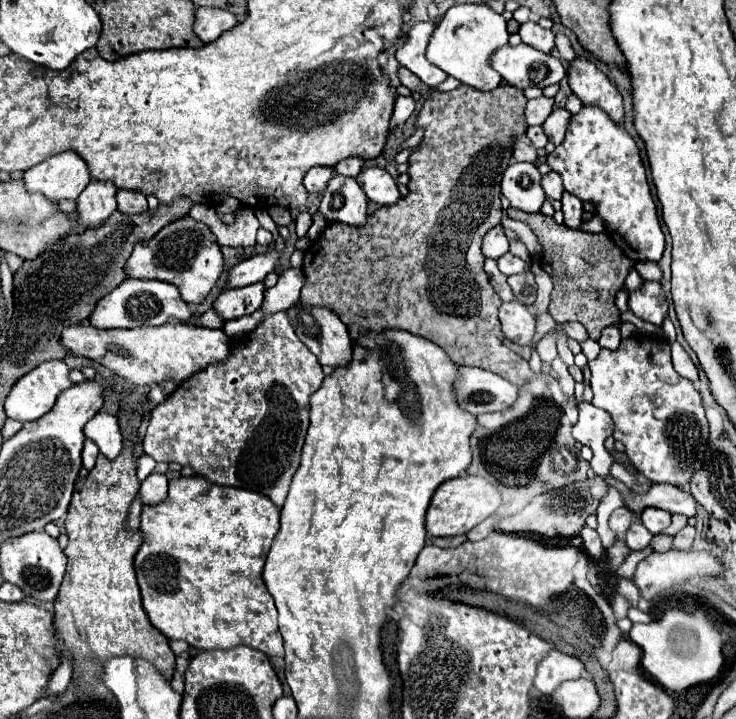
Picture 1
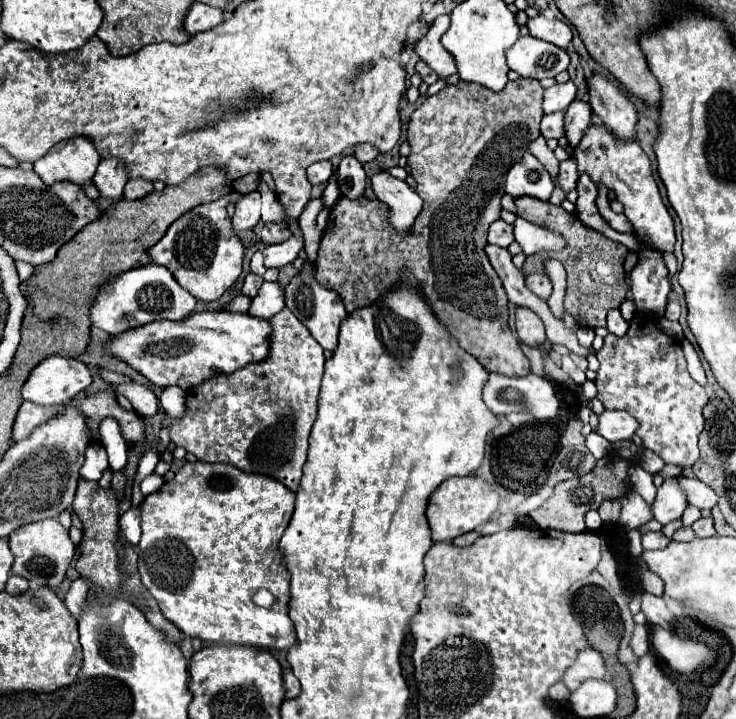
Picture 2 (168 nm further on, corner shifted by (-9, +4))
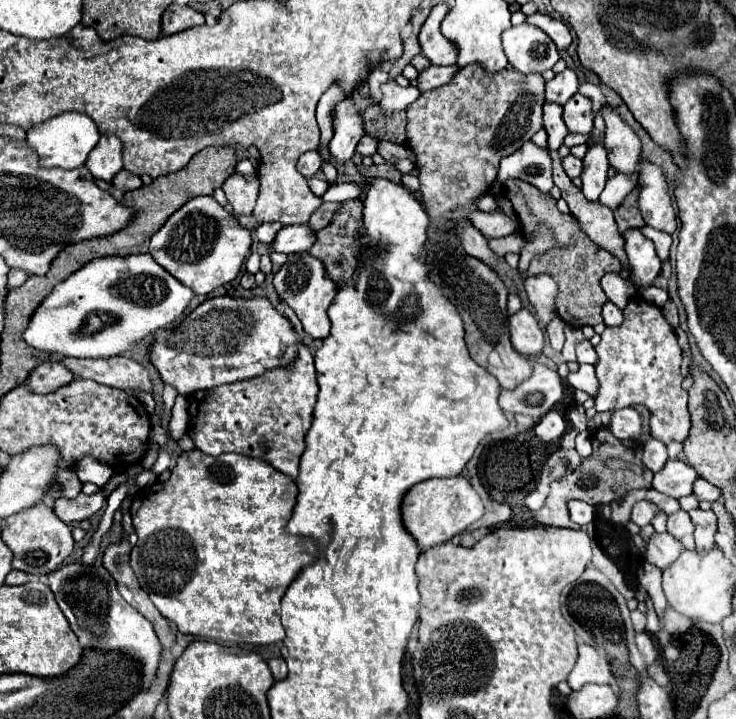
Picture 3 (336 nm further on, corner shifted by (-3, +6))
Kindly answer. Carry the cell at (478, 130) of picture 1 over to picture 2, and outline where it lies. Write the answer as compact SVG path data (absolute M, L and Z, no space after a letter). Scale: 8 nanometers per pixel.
M519 78L515 82L507 82L507 86L501 90L501 92L493 92L481 84L473 84L473 82L463 82L459 80L457 84L453 86L447 86L445 90L429 96L413 114L411 114L411 120L409 120L409 128L407 128L407 140L411 144L411 154L407 158L409 162L409 168L411 168L411 176L417 180L417 194L423 198L423 210L419 212L417 220L413 222L411 230L409 232L397 232L391 224L389 224L389 208L379 202L379 200L367 200L367 198L361 198L361 200L347 200L347 198L339 198L339 202L331 208L331 214L329 214L329 222L327 222L327 228L323 232L323 240L321 240L321 246L319 246L319 256L315 260L315 280L337 292L347 308L347 312L355 312L357 308L367 308L371 306L373 302L381 300L387 290L393 290L395 286L403 284L405 282L405 272L413 272L413 276L419 280L419 290L425 298L425 302L431 306L431 312L447 326L447 330L453 334L453 338L459 342L459 346L469 352L471 356L475 356L487 370L491 372L501 372L505 376L527 376L531 372L529 368L529 360L527 356L523 354L517 338L513 336L509 324L507 324L507 294L503 290L503 284L499 280L499 276L495 274L487 254L485 254L485 246L487 246L487 230L489 230L489 224L499 220L501 216L501 198L505 194L505 172L509 172L509 168L521 160L521 156L527 152L527 146L539 136L539 122L541 122L541 116L543 116L543 110L541 110L541 102L543 102L543 88L537 80L533 78Z

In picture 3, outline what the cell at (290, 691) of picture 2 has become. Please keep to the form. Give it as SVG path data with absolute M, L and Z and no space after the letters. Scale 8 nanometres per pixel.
M271 658L269 668L271 668L275 680L283 680L287 676L287 664L285 664L283 658Z

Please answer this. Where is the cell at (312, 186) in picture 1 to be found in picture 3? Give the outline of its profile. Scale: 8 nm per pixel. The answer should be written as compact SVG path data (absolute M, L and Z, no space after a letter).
M317 150L315 152L305 152L305 154L301 154L301 158L297 162L297 170L305 178L313 178L315 172L321 168L321 164L323 164L323 160L321 160L321 156L319 156Z

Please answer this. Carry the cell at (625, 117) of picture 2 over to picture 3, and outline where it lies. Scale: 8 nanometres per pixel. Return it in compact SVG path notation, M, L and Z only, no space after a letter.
M603 106L603 118L609 164L619 174L635 174L641 156L641 142L637 134L619 118L619 114L611 106Z

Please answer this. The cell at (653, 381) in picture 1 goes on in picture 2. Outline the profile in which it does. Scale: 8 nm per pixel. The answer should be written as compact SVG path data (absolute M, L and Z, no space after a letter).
M637 314L629 322L629 330L623 338L617 338L613 334L605 336L605 344L597 352L597 358L601 362L601 368L597 370L595 384L597 384L597 398L603 402L603 406L607 410L625 410L633 418L637 418L639 428L635 434L643 440L643 448L653 450L659 458L663 458L665 464L673 464L683 470L691 468L699 460L697 440L705 428L703 408L705 404L709 404L709 396L705 388L689 376L679 342L663 334L655 322L649 322L645 316Z

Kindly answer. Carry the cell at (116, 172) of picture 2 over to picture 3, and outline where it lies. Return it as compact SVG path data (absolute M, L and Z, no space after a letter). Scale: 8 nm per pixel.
M101 134L101 140L91 150L85 166L95 178L111 182L113 176L123 170L121 160L121 140L115 134Z

